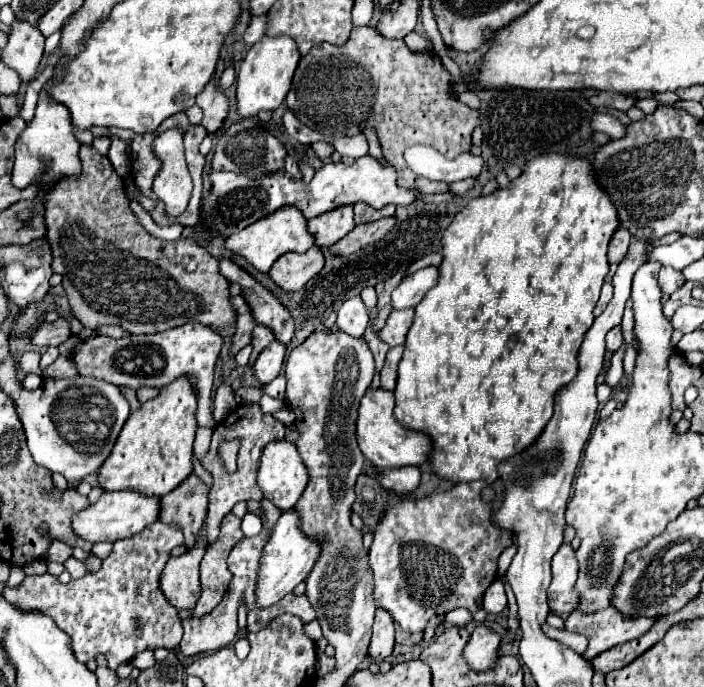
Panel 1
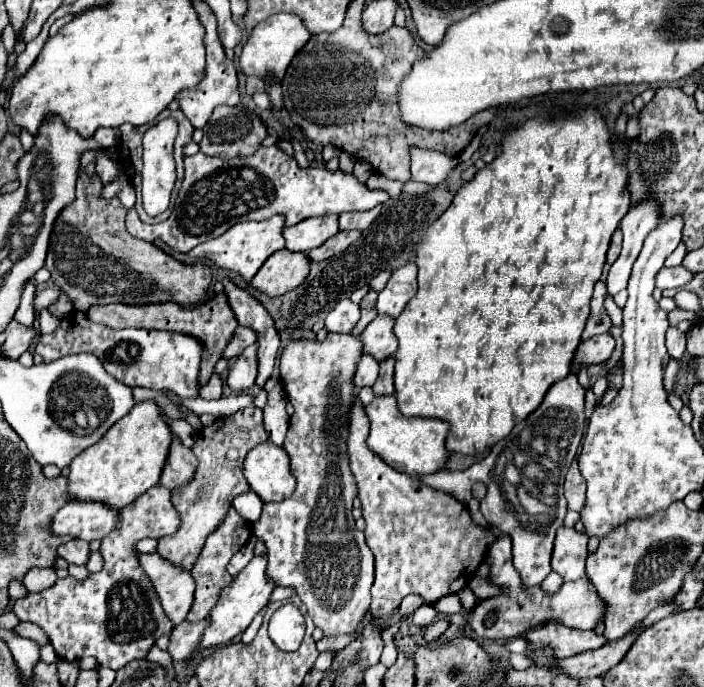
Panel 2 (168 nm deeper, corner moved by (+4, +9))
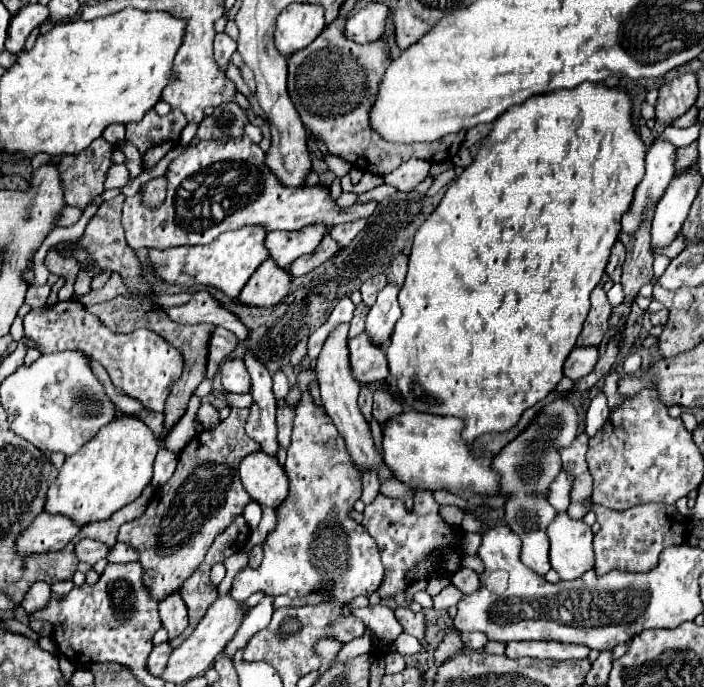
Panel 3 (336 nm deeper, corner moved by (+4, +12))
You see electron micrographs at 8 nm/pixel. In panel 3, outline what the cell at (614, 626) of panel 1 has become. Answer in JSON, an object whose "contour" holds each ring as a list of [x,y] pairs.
{"contour":[[[521,640],[507,644],[507,658],[539,658],[539,660],[579,660],[591,650],[585,644],[557,644],[555,640]]]}

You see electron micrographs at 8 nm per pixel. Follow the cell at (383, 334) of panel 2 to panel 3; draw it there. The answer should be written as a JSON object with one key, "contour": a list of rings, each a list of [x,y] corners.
{"contour":[[[365,332],[349,340],[351,352],[351,370],[359,382],[381,382],[389,376],[385,348],[377,348]]]}

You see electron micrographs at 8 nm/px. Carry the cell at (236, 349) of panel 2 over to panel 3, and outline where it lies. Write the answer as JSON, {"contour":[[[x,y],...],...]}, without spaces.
{"contour":[[[215,328],[211,342],[209,342],[209,360],[207,360],[207,378],[215,376],[215,372],[219,370],[219,364],[223,362],[223,358],[227,358],[235,346],[239,344],[239,338],[233,336],[233,332],[225,330],[225,328]]]}

